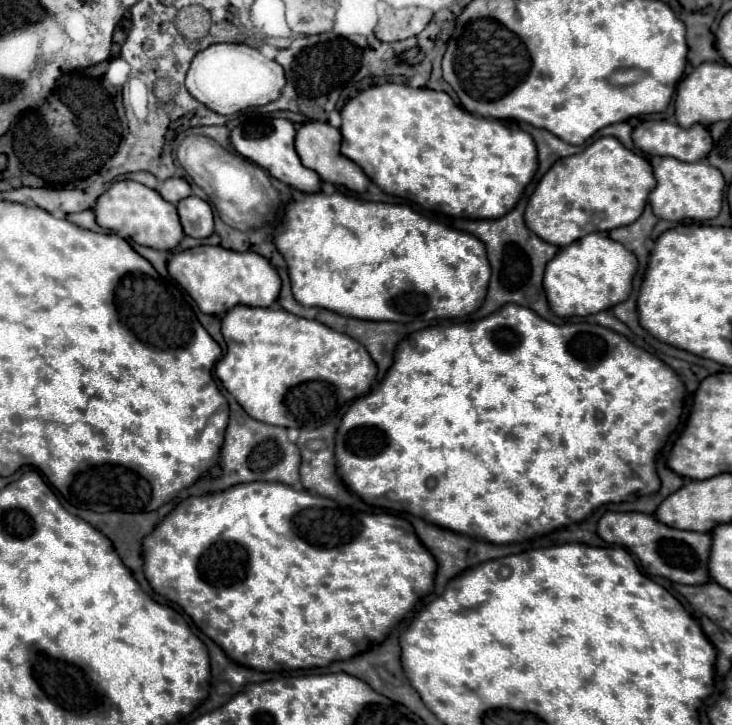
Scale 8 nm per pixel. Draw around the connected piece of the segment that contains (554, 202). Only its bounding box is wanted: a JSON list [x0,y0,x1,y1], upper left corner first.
[525,137,655,247]

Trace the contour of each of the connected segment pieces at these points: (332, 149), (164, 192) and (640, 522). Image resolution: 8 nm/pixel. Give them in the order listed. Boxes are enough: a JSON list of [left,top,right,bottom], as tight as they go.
[[295,121,369,193],[157,177,191,205],[597,513,711,585]]

